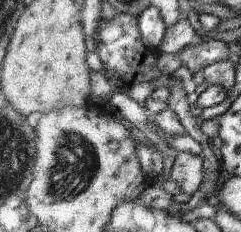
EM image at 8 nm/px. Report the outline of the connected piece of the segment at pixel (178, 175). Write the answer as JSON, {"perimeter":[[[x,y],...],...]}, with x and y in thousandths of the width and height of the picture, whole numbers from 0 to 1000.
{"perimeter":[[[726,659],[730,685],[718,703],[701,772],[734,784],[755,828],[801,845],[838,797],[846,716],[830,659]]]}

